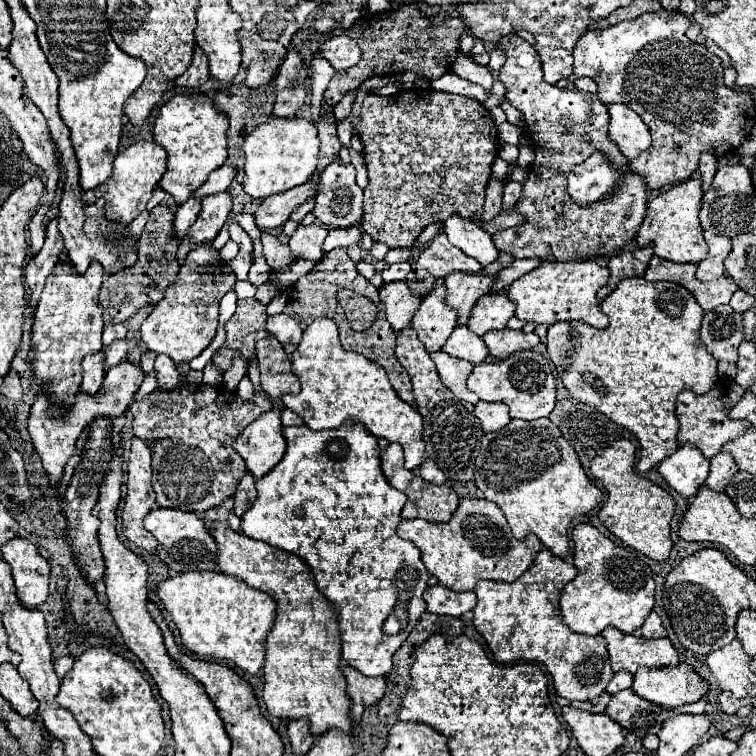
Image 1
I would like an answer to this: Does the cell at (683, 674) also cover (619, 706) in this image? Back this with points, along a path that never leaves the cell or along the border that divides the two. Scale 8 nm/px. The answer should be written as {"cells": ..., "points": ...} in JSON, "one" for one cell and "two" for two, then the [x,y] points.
{"cells":"two","points":[[631,689],[643,700],[648,700],[664,709],[675,709],[679,708],[679,706],[704,699]]}

